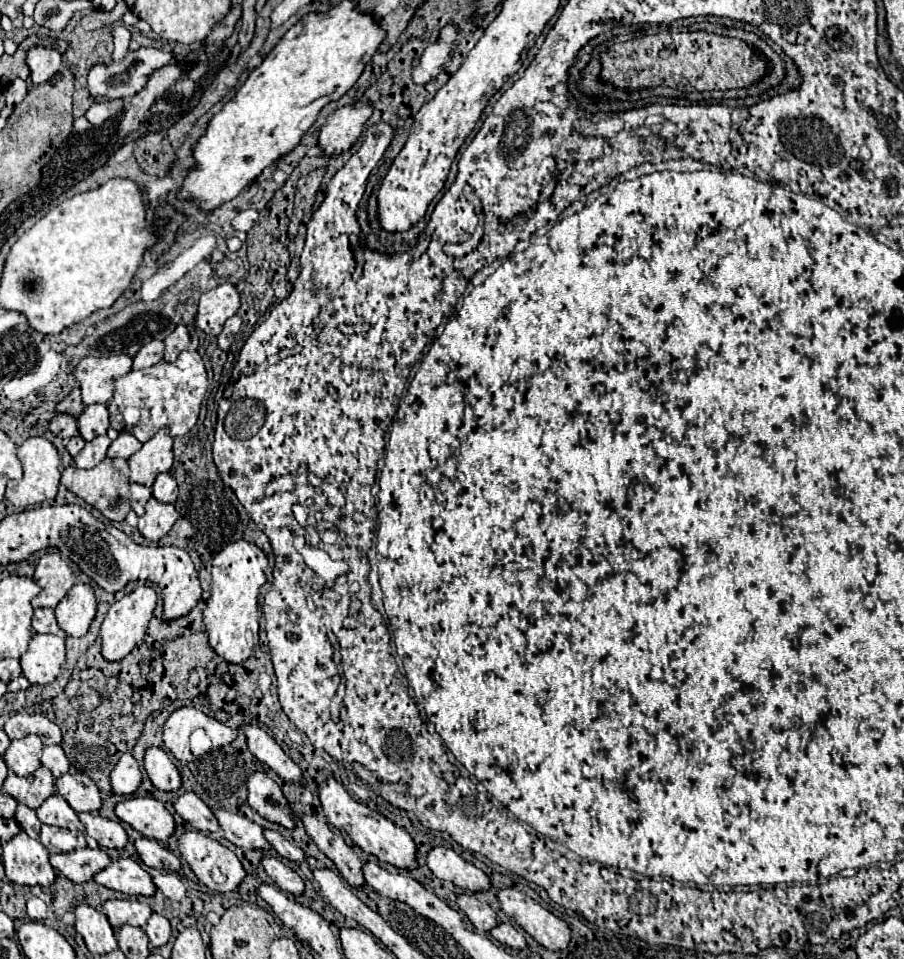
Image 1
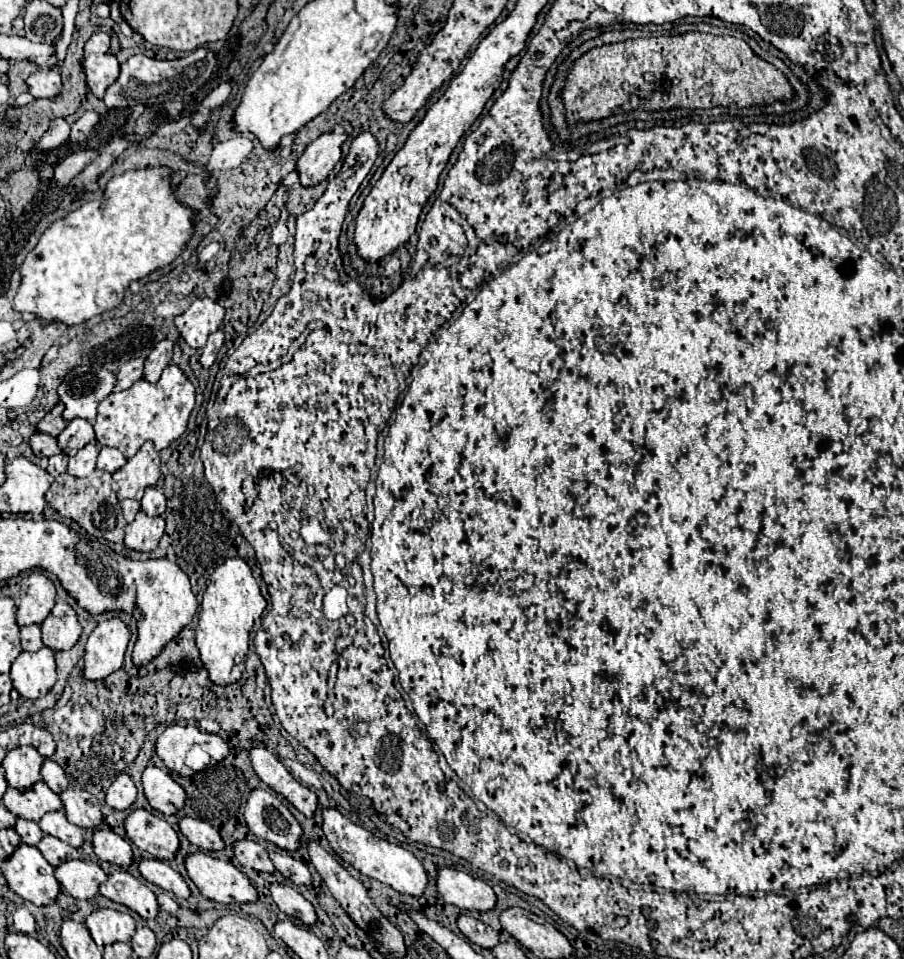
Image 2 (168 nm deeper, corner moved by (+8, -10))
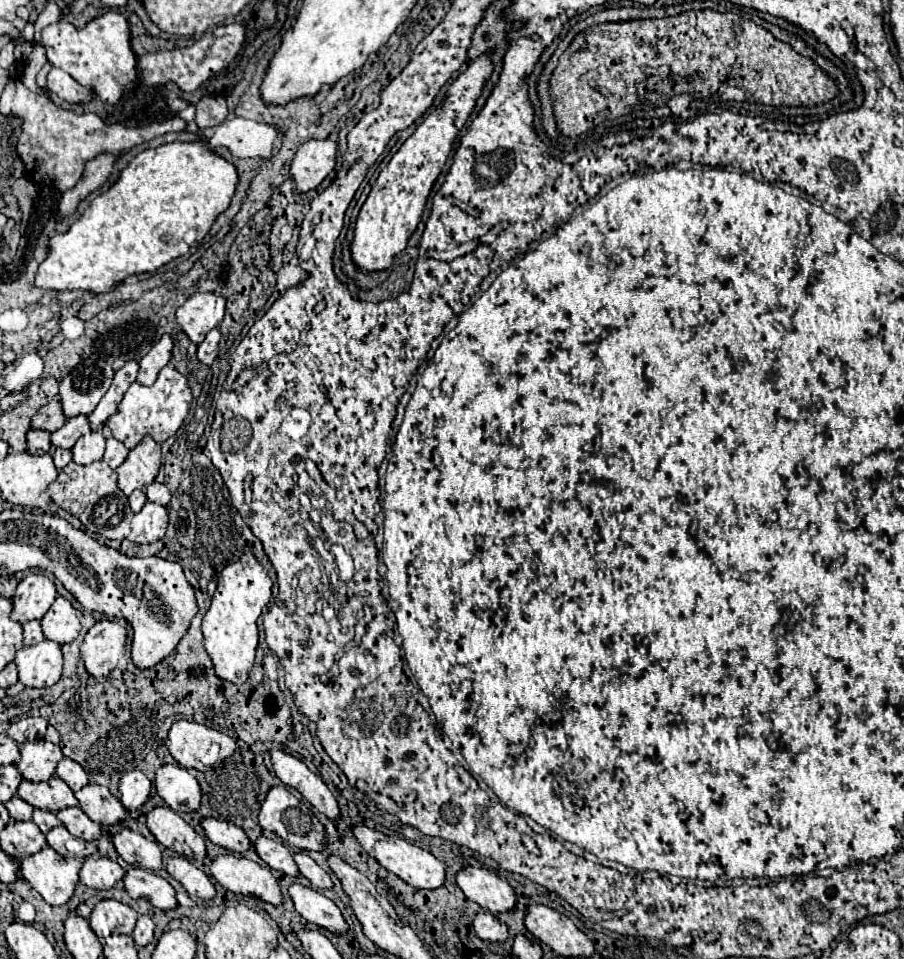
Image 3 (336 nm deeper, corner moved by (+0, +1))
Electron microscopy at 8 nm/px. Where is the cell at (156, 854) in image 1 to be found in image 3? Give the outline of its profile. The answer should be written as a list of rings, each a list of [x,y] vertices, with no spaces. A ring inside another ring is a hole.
[[[170,856],[164,860],[164,870],[176,878],[190,896],[202,898],[202,900],[210,900],[216,890],[212,886],[212,882],[208,880],[208,876],[198,870],[194,864],[190,864],[184,856]]]

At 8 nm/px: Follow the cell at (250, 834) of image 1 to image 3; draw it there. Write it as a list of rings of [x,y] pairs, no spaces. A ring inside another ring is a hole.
[[[260,836],[254,842],[254,848],[256,848],[256,854],[272,870],[278,870],[278,872],[284,872],[284,874],[290,874],[290,876],[298,876],[300,874],[296,862],[292,860],[292,850],[286,844],[280,844],[276,840],[270,840],[266,836]]]

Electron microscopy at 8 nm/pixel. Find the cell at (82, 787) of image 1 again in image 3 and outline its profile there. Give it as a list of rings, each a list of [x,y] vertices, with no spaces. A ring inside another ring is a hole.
[[[88,784],[80,792],[76,792],[76,798],[82,812],[98,824],[120,824],[126,818],[126,808],[118,802],[118,798],[110,794],[106,786]]]

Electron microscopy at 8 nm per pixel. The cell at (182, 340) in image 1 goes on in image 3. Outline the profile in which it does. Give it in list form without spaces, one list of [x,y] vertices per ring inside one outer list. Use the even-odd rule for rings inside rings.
[[[164,334],[154,346],[152,350],[140,360],[140,370],[138,370],[138,382],[140,384],[154,384],[156,382],[156,376],[158,372],[170,362],[172,358],[172,348],[174,348],[174,342],[172,342],[172,336],[170,334]]]

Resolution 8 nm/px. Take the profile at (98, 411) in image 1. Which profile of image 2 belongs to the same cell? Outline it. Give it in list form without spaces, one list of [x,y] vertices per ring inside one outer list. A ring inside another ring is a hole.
[[[72,419],[56,439],[60,451],[68,457],[74,457],[86,443],[94,439],[94,431],[86,419]]]

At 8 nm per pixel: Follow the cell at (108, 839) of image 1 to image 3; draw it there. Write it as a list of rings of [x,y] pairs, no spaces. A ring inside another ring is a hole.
[[[122,828],[112,836],[116,852],[132,866],[148,868],[148,870],[160,870],[162,868],[162,852],[156,842],[146,840],[142,834]]]

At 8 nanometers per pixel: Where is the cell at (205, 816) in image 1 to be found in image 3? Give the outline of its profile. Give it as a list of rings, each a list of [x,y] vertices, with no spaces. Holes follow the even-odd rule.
[[[202,818],[200,826],[204,830],[204,836],[226,848],[226,850],[234,850],[234,852],[244,852],[250,848],[250,840],[246,836],[246,832],[234,824],[228,824],[224,820],[216,820],[216,818]]]

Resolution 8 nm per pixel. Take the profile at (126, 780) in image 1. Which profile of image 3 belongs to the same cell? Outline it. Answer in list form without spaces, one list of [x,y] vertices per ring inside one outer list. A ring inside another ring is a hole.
[[[132,770],[124,774],[120,780],[120,788],[118,788],[122,806],[128,810],[138,810],[150,794],[150,786],[152,786],[150,780],[140,770]]]

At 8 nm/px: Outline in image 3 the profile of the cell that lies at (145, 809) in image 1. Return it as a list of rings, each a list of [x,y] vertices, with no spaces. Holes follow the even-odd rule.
[[[152,808],[146,814],[146,826],[158,844],[186,856],[188,860],[202,860],[206,856],[204,838],[198,836],[172,808]]]

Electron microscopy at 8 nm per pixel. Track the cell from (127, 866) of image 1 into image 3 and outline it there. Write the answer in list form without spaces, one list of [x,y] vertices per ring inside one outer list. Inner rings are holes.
[[[130,868],[124,876],[124,888],[130,898],[134,900],[148,900],[152,906],[160,910],[172,910],[176,908],[176,892],[170,886],[170,882],[152,870],[146,868]]]

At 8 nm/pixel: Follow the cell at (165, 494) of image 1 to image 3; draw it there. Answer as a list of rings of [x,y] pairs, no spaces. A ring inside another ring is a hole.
[[[152,482],[146,488],[146,496],[148,496],[150,502],[160,504],[160,506],[166,506],[170,502],[170,490],[168,490],[166,484],[160,484],[160,482]]]

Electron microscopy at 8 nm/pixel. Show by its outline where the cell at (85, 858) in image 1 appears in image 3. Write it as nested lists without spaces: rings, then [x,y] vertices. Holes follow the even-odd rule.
[[[88,856],[80,868],[80,880],[94,890],[108,890],[124,878],[124,870],[118,862],[106,856]]]

